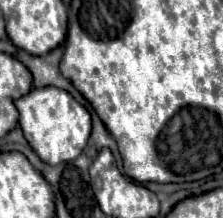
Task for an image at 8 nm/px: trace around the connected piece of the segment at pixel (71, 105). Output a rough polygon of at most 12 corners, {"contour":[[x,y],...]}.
{"contour":[[66,90],[16,100],[20,128],[42,162],[78,158],[88,110]]}

